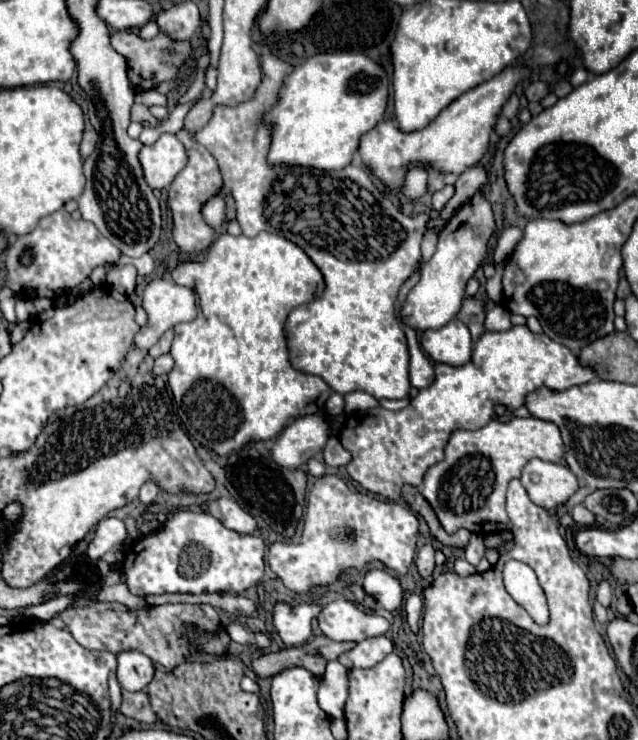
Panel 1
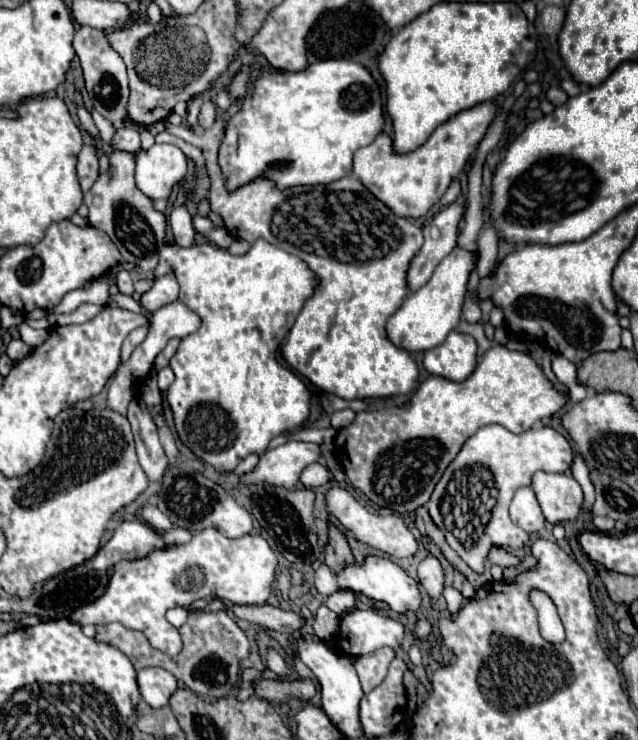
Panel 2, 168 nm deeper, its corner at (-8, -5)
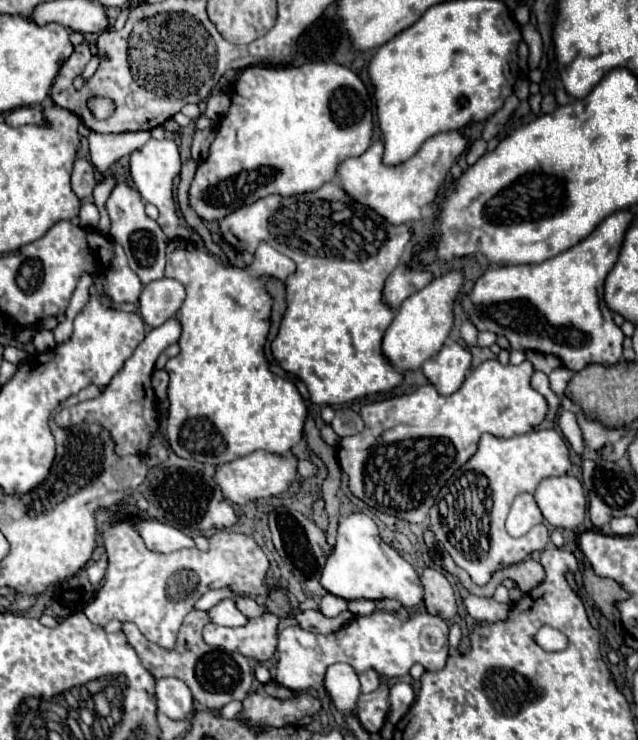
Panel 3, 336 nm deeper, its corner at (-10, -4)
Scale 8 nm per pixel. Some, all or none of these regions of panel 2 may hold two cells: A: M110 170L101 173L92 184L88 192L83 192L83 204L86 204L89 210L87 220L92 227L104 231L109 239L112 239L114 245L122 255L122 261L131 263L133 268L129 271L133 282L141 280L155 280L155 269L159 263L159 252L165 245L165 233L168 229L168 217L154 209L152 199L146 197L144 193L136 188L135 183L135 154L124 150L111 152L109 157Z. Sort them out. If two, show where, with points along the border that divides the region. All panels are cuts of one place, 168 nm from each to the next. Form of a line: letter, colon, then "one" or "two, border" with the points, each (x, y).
A: one

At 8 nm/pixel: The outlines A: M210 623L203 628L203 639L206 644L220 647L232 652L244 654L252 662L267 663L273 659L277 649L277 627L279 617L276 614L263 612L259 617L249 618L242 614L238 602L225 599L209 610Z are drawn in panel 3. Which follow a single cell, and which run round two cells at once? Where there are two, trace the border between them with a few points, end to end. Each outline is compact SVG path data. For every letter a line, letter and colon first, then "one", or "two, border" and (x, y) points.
A: two, border (249, 619), (244, 625), (235, 627), (218, 625), (211, 622)

